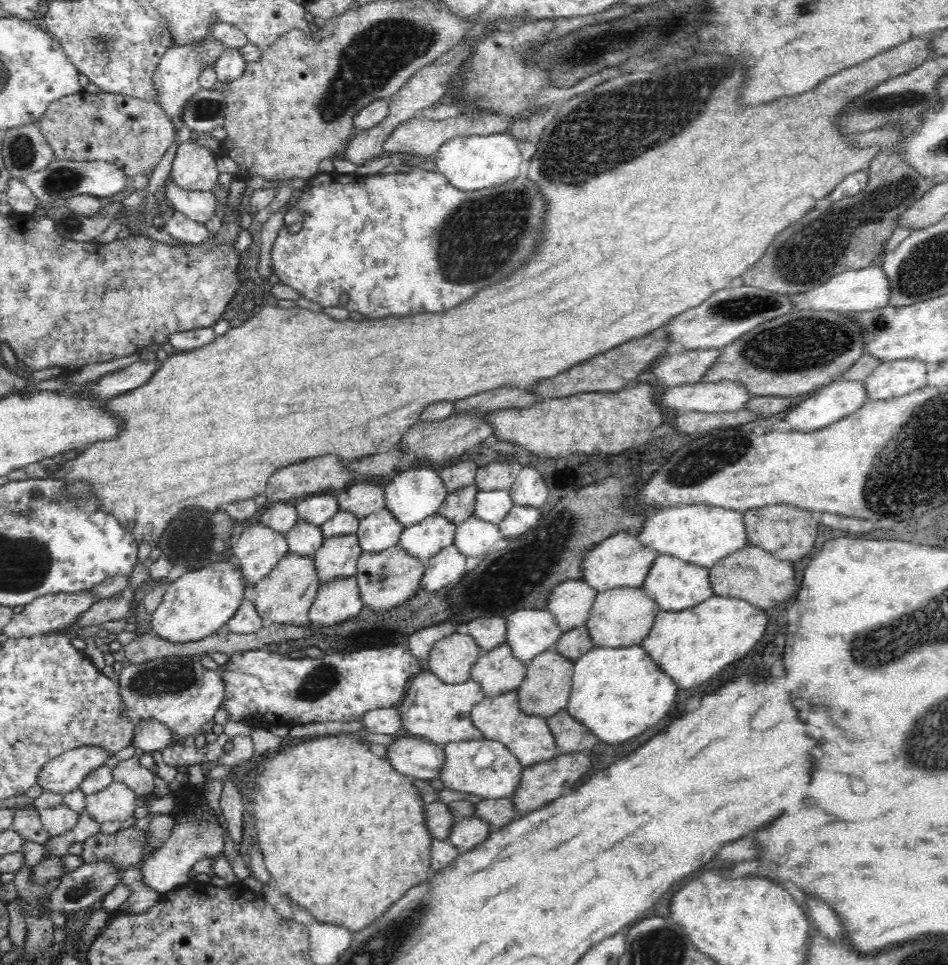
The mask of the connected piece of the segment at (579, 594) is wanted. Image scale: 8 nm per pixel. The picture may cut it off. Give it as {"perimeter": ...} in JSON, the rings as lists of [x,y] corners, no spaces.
{"perimeter":[[[583,579],[564,582],[564,586],[556,586],[556,590],[553,590],[546,608],[555,615],[560,630],[566,632],[587,623],[598,593]]]}

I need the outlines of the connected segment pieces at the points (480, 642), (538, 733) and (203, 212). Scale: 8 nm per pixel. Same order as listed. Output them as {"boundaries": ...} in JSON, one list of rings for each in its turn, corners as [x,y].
{"boundaries":[[[[502,616],[494,618],[476,618],[474,622],[469,622],[463,626],[472,638],[475,638],[477,645],[483,652],[492,650],[506,640],[507,619]]],[[[518,691],[484,697],[472,707],[471,719],[476,728],[483,732],[484,738],[505,743],[524,767],[554,758],[561,753],[547,719],[526,714],[519,706]]],[[[168,176],[165,192],[176,211],[180,211],[190,219],[195,219],[196,222],[206,225],[206,222],[216,214],[219,200],[217,191],[182,190]]]]}

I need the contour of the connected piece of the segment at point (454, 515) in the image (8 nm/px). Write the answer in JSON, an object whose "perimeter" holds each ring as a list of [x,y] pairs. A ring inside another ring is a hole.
{"perimeter":[[[470,484],[453,494],[449,494],[437,514],[444,515],[444,518],[451,519],[456,524],[464,522],[473,515],[474,504],[476,504],[479,492],[478,486]]]}

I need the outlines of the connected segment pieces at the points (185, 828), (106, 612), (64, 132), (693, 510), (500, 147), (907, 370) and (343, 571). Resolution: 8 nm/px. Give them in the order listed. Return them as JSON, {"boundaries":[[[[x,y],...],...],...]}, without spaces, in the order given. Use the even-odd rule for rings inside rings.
{"boundaries":[[[[205,804],[202,809],[187,811],[176,818],[176,826],[172,829],[172,834],[166,844],[140,862],[135,870],[142,875],[142,881],[144,881],[146,888],[164,894],[170,889],[178,889],[180,886],[192,882],[190,880],[192,866],[202,858],[212,858],[222,854],[223,844],[224,829],[222,829],[213,810]]],[[[128,586],[124,590],[121,590],[119,598],[116,599],[108,596],[100,600],[98,604],[92,605],[90,610],[76,624],[86,627],[125,618],[130,610],[133,598],[134,590]]],[[[82,89],[71,97],[62,97],[52,101],[49,109],[37,122],[42,134],[47,138],[56,159],[66,160],[103,160],[112,162],[126,171],[128,178],[137,174],[151,176],[166,150],[174,144],[177,130],[172,117],[156,101],[128,97],[124,94],[104,93],[89,94]]],[[[704,504],[658,508],[651,513],[639,533],[640,542],[660,555],[670,555],[698,566],[711,567],[724,557],[748,545],[743,511]]],[[[509,132],[487,135],[457,135],[450,138],[434,154],[436,170],[442,173],[458,190],[480,190],[498,186],[516,178],[522,155],[517,139]]],[[[914,358],[882,362],[868,375],[866,380],[863,380],[863,382],[868,390],[868,401],[886,400],[902,396],[926,385],[926,364]]],[[[356,533],[326,538],[314,554],[319,582],[324,584],[333,579],[355,577],[362,553]]]]}

